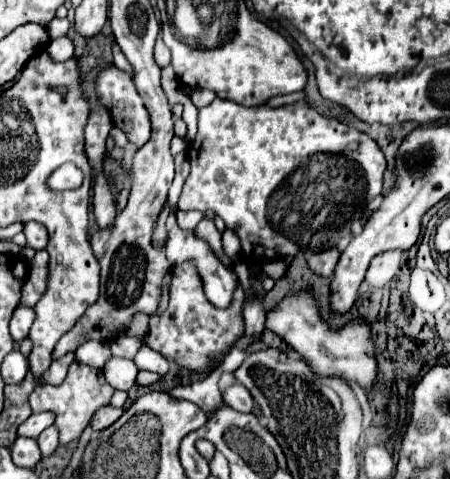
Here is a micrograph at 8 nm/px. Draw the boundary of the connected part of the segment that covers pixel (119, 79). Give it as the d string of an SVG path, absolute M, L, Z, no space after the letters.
M109 67L97 79L97 93L101 103L111 111L113 125L119 127L137 149L141 149L149 141L151 123L131 77L117 67Z

